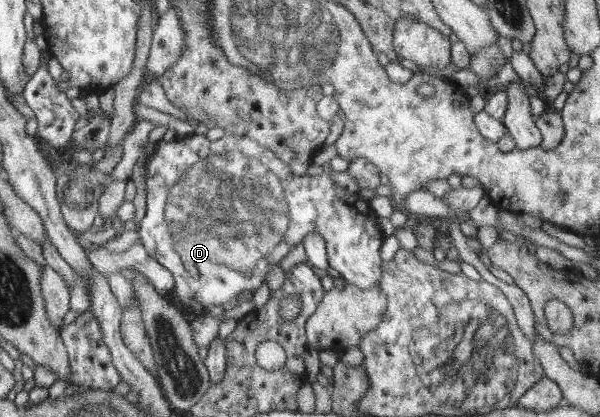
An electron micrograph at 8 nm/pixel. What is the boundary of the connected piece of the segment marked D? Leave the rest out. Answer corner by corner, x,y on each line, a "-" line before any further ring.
225,133
223,137
215,141
210,141
205,134
175,137
171,141
162,139
155,143
152,156
146,160
145,171
146,214
138,223
140,225
138,232
142,246
146,249
149,257
155,259
157,263
173,274
175,286
170,291
171,301
177,308
192,311
196,315
204,314
211,306
222,306
224,303
232,302
237,298
237,292
256,291
263,283
266,283
270,267
280,264
280,261
287,256
289,251
299,242
303,242
303,238
313,230
317,230
323,236
328,251
329,267
338,271
341,279
363,290
370,289
380,283
382,278
381,245
383,245
385,237
377,223
378,215
372,210
365,193
353,194
343,190
331,180
329,175
325,175
321,165
317,166
312,163
305,175
297,176
285,161
281,157
277,157
268,147
262,146
249,137

